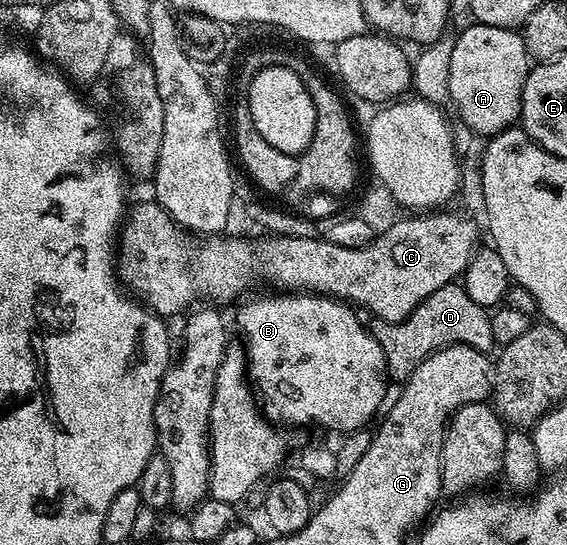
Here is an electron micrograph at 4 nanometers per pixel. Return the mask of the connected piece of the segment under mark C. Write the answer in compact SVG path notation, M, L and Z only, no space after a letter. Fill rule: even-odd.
M149 200L140 202L133 210L131 207L127 211L118 231L118 249L114 254L114 265L119 281L153 314L158 314L165 320L171 320L175 314L183 315L191 311L201 300L212 304L232 301L235 303L253 289L251 286L255 282L265 278L272 285L269 287L280 292L326 294L329 298L338 298L361 311L369 310L372 313L370 315L382 321L402 322L432 293L438 292L443 286L453 285L463 275L472 255L478 249L475 224L460 214L444 213L448 212L420 212L415 216L397 217L388 230L377 233L364 246L339 246L329 242L324 236L264 236L260 238L264 238L261 242L252 242L256 240L248 236L204 236L199 239L199 250L196 247L197 239L184 227L179 226L161 208L159 202Z

